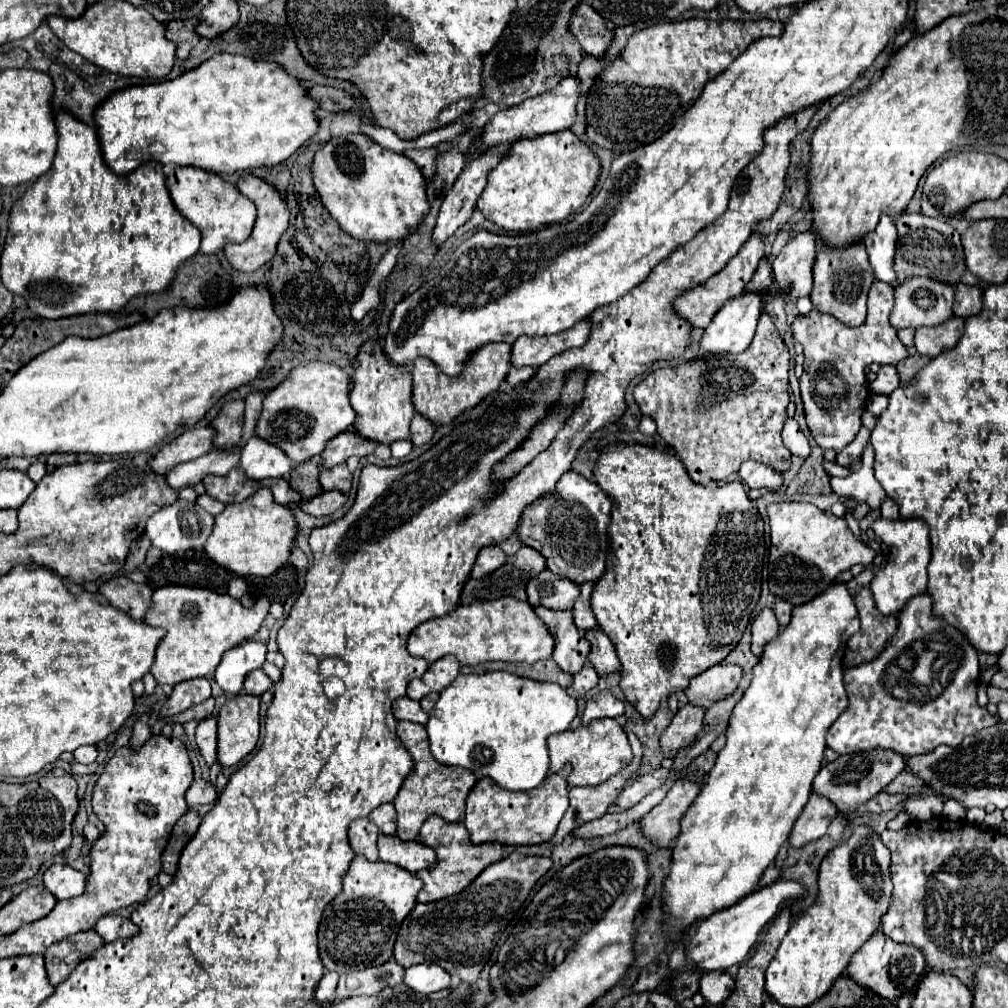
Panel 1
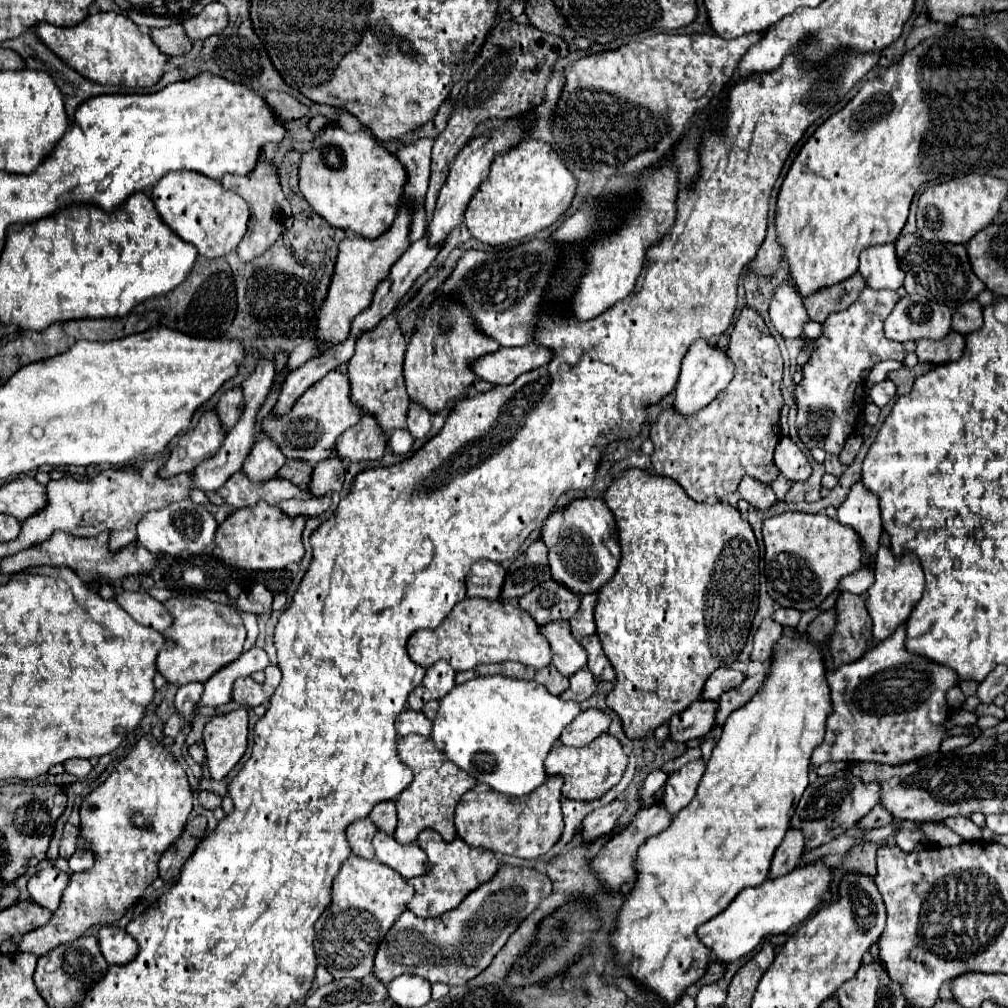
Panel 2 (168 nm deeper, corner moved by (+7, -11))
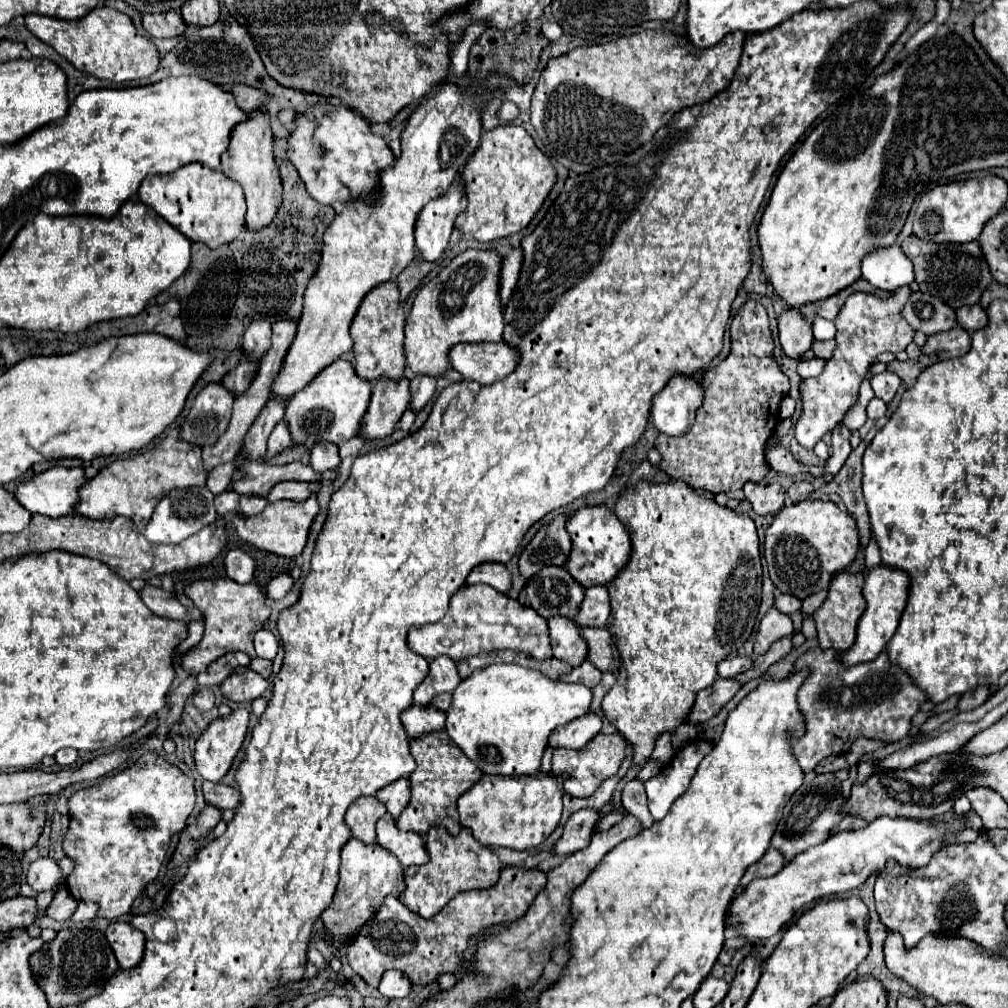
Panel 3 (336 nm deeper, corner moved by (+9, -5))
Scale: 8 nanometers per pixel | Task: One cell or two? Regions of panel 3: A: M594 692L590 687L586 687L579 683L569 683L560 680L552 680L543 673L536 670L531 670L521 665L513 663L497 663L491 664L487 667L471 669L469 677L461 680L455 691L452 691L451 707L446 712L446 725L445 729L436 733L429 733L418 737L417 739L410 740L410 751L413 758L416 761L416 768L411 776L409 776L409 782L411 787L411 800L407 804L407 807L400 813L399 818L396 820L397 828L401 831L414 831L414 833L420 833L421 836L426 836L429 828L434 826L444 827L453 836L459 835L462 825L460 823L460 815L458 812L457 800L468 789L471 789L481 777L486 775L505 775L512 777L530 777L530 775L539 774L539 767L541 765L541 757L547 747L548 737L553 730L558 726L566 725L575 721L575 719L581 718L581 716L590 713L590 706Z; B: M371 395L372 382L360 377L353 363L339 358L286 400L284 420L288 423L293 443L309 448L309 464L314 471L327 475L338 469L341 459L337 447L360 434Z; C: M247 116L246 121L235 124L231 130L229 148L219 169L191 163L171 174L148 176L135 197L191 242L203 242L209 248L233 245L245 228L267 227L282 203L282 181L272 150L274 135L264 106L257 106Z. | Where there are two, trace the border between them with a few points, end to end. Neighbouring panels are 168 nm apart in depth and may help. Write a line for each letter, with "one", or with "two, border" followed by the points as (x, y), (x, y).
A: two, border (444, 729), (448, 736), (483, 774)
B: two, border (337, 445), (332, 442), (319, 441), (310, 450)
C: two, border (219, 168), (225, 175), (234, 180), (242, 190), (245, 201), (246, 227)

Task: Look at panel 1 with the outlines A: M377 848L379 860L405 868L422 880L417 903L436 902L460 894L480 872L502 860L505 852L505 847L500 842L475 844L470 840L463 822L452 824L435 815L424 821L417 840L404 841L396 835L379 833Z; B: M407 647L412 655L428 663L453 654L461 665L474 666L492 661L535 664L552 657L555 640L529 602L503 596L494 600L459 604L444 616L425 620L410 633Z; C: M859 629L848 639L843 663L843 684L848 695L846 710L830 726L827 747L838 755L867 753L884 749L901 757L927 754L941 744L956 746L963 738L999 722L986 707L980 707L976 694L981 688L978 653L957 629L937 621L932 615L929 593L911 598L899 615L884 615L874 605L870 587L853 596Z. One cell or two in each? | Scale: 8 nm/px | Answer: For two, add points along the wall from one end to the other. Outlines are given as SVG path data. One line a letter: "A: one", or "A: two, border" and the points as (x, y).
A: two, border (416, 840), (431, 847), (435, 851), (436, 858), (431, 865), (414, 873)
B: one
C: two, border (897, 615), (895, 631), (883, 648), (869, 661), (863, 661), (844, 668)

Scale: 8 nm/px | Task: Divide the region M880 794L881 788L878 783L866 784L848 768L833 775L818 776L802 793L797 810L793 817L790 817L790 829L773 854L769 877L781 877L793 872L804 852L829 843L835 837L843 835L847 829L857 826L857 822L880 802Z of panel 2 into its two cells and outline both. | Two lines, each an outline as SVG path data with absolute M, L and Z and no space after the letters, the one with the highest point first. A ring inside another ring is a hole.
M848 768L833 775L818 776L802 793L797 810L790 817L790 828L799 828L804 832L805 852L810 852L857 826L857 822L880 802L880 794L878 783L866 784Z
M799 828L788 829L783 842L773 854L770 878L781 877L793 872L805 852L805 835Z

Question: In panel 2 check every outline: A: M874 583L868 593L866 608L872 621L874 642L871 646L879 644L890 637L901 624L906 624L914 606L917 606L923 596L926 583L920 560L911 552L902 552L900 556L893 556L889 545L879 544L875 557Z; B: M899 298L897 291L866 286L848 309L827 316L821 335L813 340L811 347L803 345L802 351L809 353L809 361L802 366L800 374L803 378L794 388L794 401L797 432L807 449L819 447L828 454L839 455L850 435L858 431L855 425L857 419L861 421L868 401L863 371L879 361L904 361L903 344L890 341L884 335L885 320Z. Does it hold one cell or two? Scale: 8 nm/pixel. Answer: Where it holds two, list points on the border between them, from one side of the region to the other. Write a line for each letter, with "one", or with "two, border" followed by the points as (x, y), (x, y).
A: one
B: one

